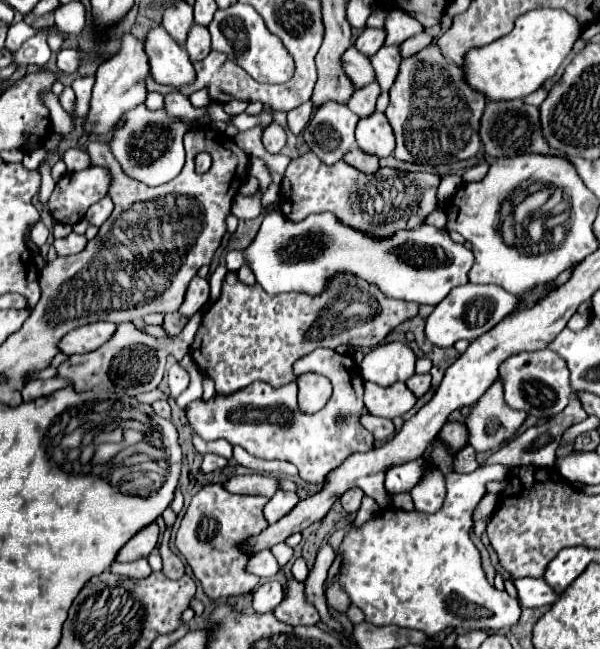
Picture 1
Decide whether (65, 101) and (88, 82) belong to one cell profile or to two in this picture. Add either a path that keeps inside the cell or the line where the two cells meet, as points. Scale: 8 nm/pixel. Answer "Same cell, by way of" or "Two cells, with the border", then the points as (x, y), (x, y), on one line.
Two cells, with the border (69, 84), (72, 86), (73, 92), (76, 94), (75, 117)

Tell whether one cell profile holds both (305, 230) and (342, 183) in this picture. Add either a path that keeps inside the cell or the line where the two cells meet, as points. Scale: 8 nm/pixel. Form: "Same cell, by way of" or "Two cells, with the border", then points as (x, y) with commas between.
Two cells, with the border (280, 210), (294, 223), (303, 221), (313, 214), (329, 212), (334, 214), (341, 224), (353, 227), (371, 236)

